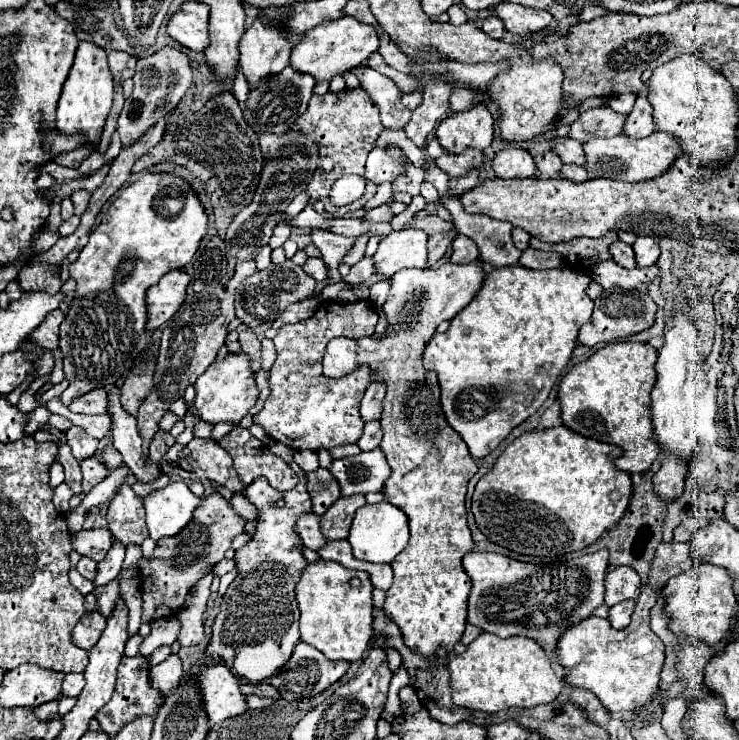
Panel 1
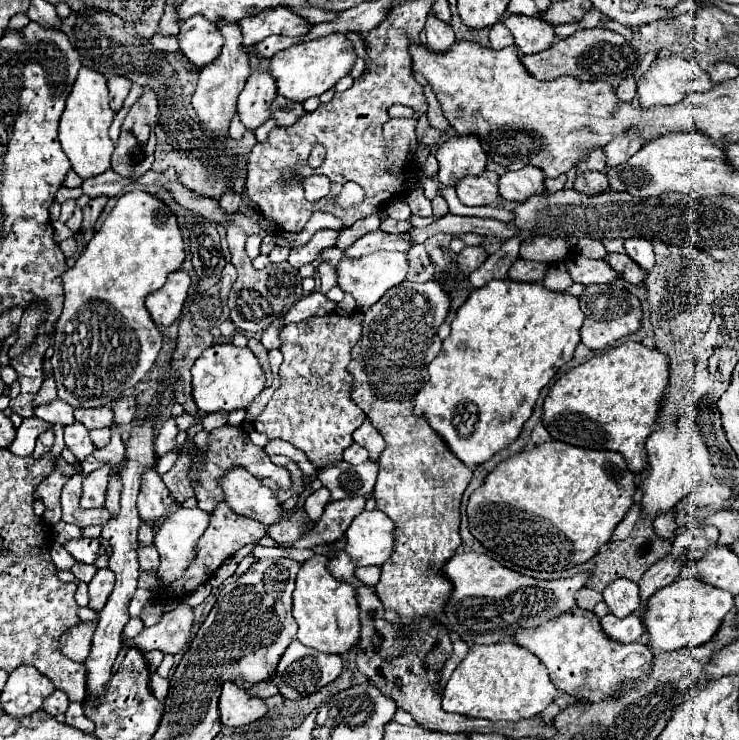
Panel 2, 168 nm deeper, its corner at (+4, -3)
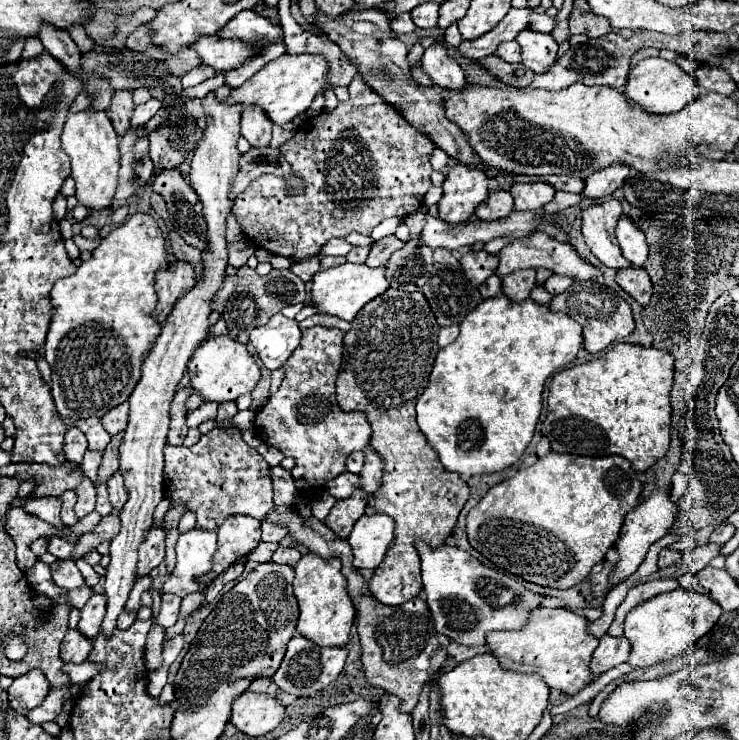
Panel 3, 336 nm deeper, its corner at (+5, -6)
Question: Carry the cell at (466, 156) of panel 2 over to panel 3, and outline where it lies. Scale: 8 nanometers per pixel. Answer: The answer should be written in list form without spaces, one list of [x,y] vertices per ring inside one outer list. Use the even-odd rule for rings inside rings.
[[[454,164],[442,184],[442,198],[438,202],[438,218],[448,224],[464,224],[476,204],[488,196],[488,176],[482,168],[468,168],[466,164]]]

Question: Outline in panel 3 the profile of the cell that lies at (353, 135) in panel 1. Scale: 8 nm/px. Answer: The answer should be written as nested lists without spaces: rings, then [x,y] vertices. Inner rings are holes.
[[[356,74],[348,86],[350,98],[338,104],[332,112],[320,112],[310,118],[306,126],[298,128],[296,134],[280,146],[286,162],[292,166],[294,174],[304,178],[306,192],[300,198],[288,198],[283,178],[262,174],[250,182],[250,186],[240,192],[234,202],[234,214],[240,220],[246,236],[270,254],[280,254],[286,258],[306,258],[320,252],[320,248],[330,238],[342,238],[350,232],[370,234],[376,224],[386,218],[404,218],[422,206],[422,198],[432,186],[430,182],[430,152],[434,148],[432,140],[414,128],[392,104],[388,104],[378,92],[374,92],[362,74]]]

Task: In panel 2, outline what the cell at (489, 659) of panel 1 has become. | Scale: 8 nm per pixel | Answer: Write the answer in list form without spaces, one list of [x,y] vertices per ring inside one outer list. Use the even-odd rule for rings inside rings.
[[[515,643],[473,645],[443,691],[443,709],[473,719],[521,721],[545,711],[555,693],[557,687],[551,683],[545,665],[531,651]]]

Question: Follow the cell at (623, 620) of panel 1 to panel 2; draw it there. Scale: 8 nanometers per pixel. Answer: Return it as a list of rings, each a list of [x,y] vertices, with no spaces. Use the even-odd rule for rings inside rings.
[[[635,613],[629,617],[623,617],[623,619],[619,619],[615,615],[607,615],[601,619],[601,629],[609,639],[619,641],[619,643],[633,643],[645,631],[641,619]]]

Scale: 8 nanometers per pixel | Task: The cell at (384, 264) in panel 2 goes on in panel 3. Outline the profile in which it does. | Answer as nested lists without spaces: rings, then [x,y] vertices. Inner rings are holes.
[[[350,262],[316,272],[312,278],[312,300],[322,314],[332,314],[350,322],[370,300],[374,300],[376,296],[384,294],[390,288],[390,282],[384,272],[386,266],[368,268],[366,264],[350,264]]]

